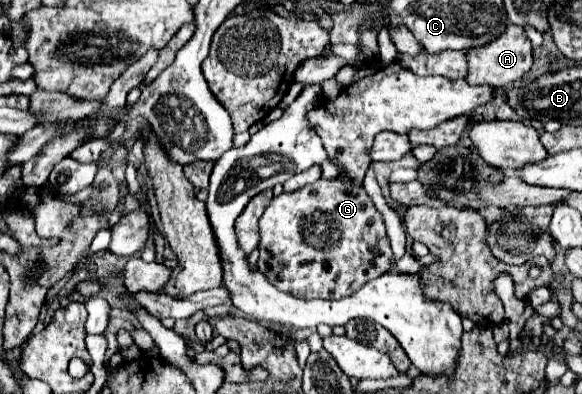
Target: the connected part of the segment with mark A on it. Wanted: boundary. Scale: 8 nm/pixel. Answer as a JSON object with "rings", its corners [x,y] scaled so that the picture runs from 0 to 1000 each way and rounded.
{"rings":[[[878,61],[854,102],[847,102],[847,112],[833,117],[833,122],[813,122],[802,132],[802,152],[806,152],[806,213],[844,213],[844,218],[871,218],[881,213],[885,203],[895,203],[912,162],[916,162],[916,122],[912,122],[912,102],[905,96],[899,71],[888,71],[885,61]]]}

